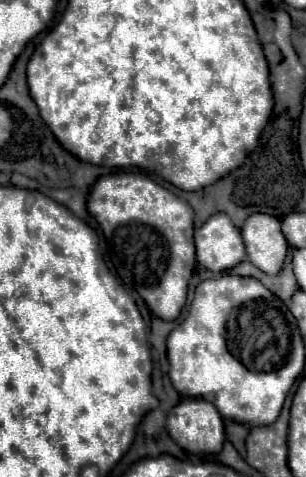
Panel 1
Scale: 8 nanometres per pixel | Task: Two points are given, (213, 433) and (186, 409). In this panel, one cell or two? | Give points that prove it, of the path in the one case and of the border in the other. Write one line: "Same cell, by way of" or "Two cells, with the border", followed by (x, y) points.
Same cell, by way of (212, 415)

